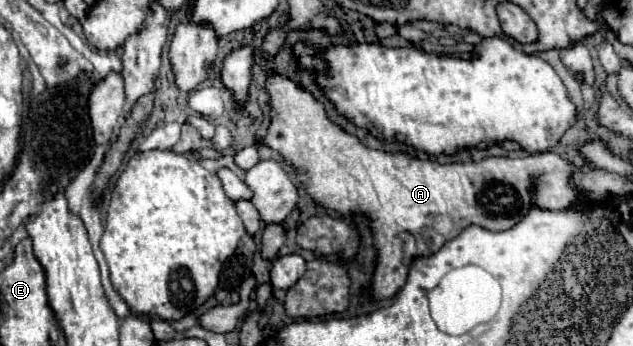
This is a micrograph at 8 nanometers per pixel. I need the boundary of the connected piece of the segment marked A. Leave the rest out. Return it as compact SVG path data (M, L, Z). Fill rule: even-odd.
M267 71L265 79L269 107L271 107L271 125L265 135L265 145L281 153L283 161L295 169L299 183L303 185L305 193L321 207L333 209L343 217L349 215L365 215L371 221L373 241L377 249L377 265L369 283L369 295L373 299L389 299L393 297L405 283L405 275L409 271L409 255L405 249L405 235L397 235L401 231L415 233L423 231L427 223L427 215L449 215L455 223L479 225L489 231L505 231L511 229L523 215L527 215L531 201L543 209L563 209L569 207L577 199L577 189L571 185L569 175L577 171L577 167L557 153L533 153L525 157L487 157L483 161L465 161L465 163L447 163L441 165L437 161L415 159L407 153L395 151L377 151L365 147L355 135L343 131L335 125L323 107L309 91L301 89L301 85L285 75L275 71Z

